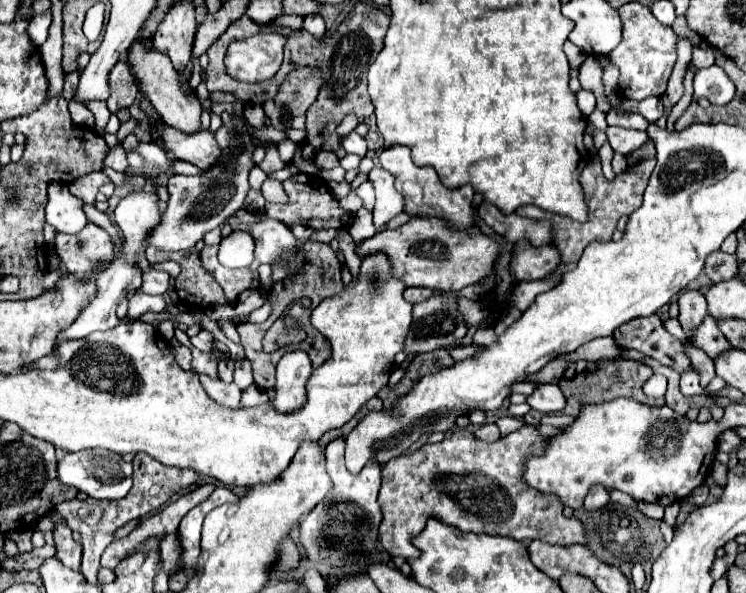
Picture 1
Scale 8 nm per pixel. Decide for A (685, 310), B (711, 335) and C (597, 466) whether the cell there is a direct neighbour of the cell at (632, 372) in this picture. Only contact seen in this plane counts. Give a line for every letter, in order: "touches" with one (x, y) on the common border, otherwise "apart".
A: apart
B: apart
C: touches (617, 398)

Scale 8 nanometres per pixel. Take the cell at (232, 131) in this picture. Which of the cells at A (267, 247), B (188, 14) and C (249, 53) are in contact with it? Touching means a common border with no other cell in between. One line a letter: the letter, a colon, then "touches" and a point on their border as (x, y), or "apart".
A: touches (226, 218)
B: apart
C: apart

